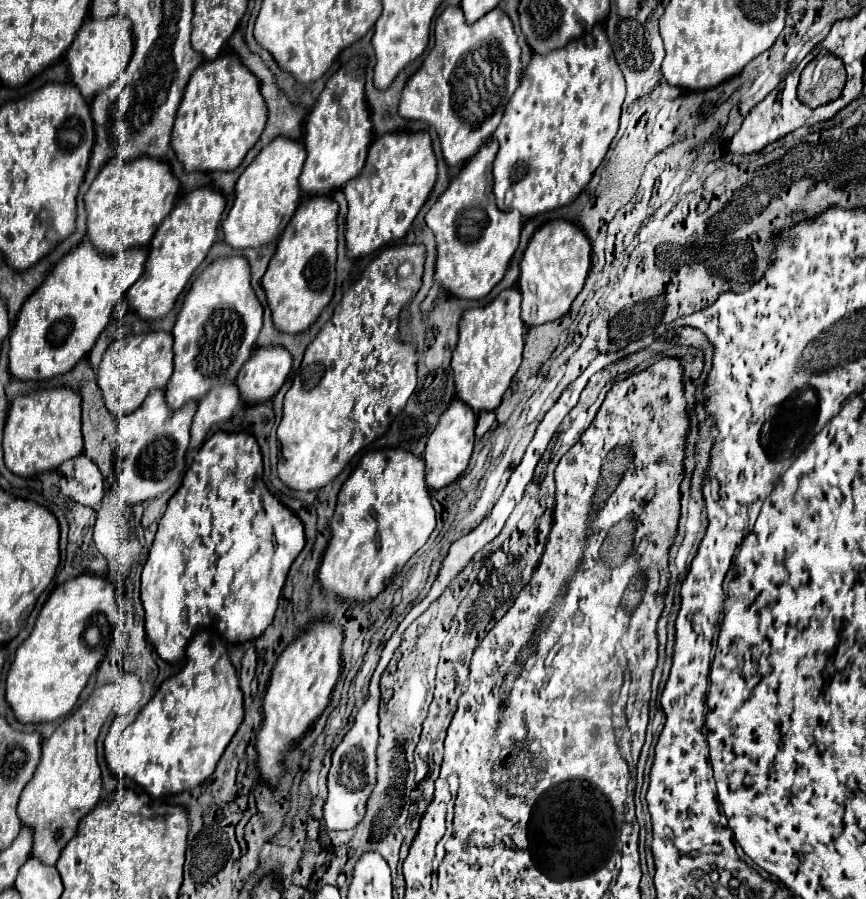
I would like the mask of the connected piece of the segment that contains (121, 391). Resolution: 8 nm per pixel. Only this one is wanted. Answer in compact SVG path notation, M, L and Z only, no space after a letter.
M147 332L113 342L97 368L105 408L113 416L127 416L147 398L153 388L165 388L173 372L173 336L169 332Z

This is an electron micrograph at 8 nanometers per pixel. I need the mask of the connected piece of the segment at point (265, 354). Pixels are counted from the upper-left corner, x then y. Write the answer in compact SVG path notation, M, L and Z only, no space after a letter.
M255 348L253 356L241 368L235 384L247 402L267 402L285 384L293 358L285 348Z

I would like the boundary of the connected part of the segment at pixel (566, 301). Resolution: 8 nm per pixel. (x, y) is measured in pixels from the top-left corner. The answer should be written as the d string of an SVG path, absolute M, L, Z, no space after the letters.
M553 220L541 226L533 234L521 260L521 294L523 294L521 318L525 326L527 328L541 326L545 322L553 322L565 316L577 294L583 290L589 266L591 266L591 244L581 228L565 220Z

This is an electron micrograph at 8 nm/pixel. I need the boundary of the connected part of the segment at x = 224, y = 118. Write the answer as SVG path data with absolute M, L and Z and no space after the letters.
M219 56L213 62L205 62L193 72L185 96L181 98L177 118L173 124L173 134L171 134L171 148L177 156L177 160L183 162L185 172L215 172L215 170L235 170L247 152L255 146L259 140L263 128L267 122L267 112L265 112L265 102L261 100L261 92L257 88L257 78L249 68L237 60L237 56Z

